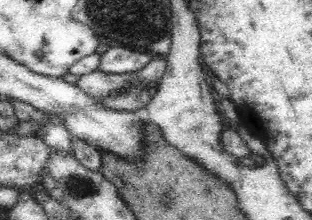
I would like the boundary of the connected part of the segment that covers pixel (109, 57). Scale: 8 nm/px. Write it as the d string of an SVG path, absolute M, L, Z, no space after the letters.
M111 47L100 55L97 71L124 74L142 70L153 58L151 53L141 53L125 47Z

